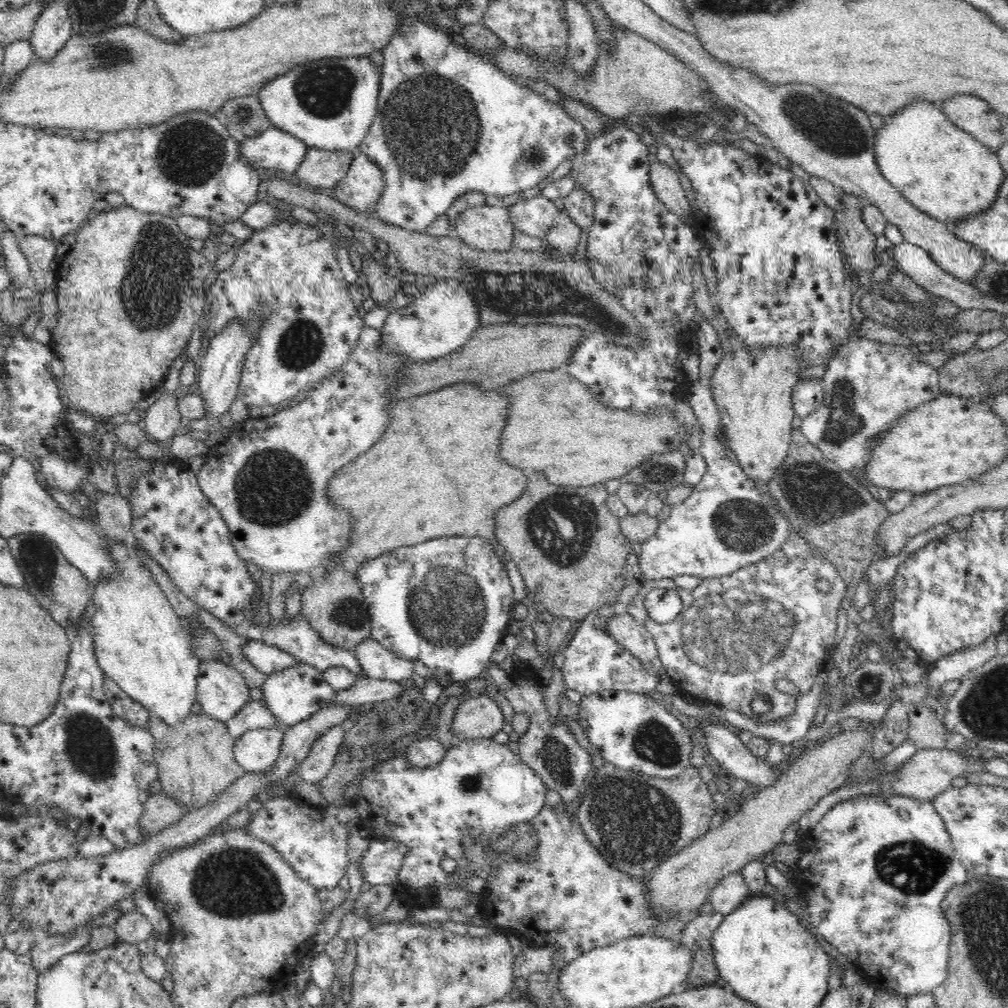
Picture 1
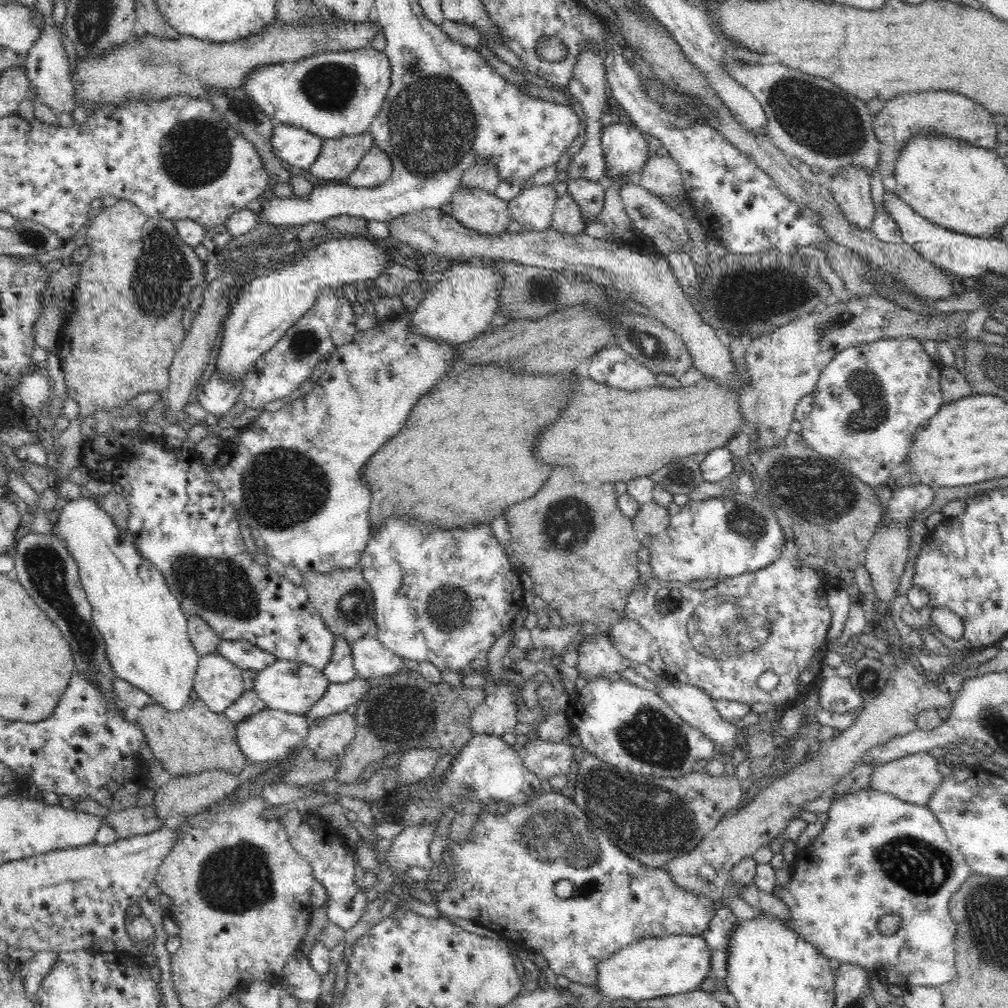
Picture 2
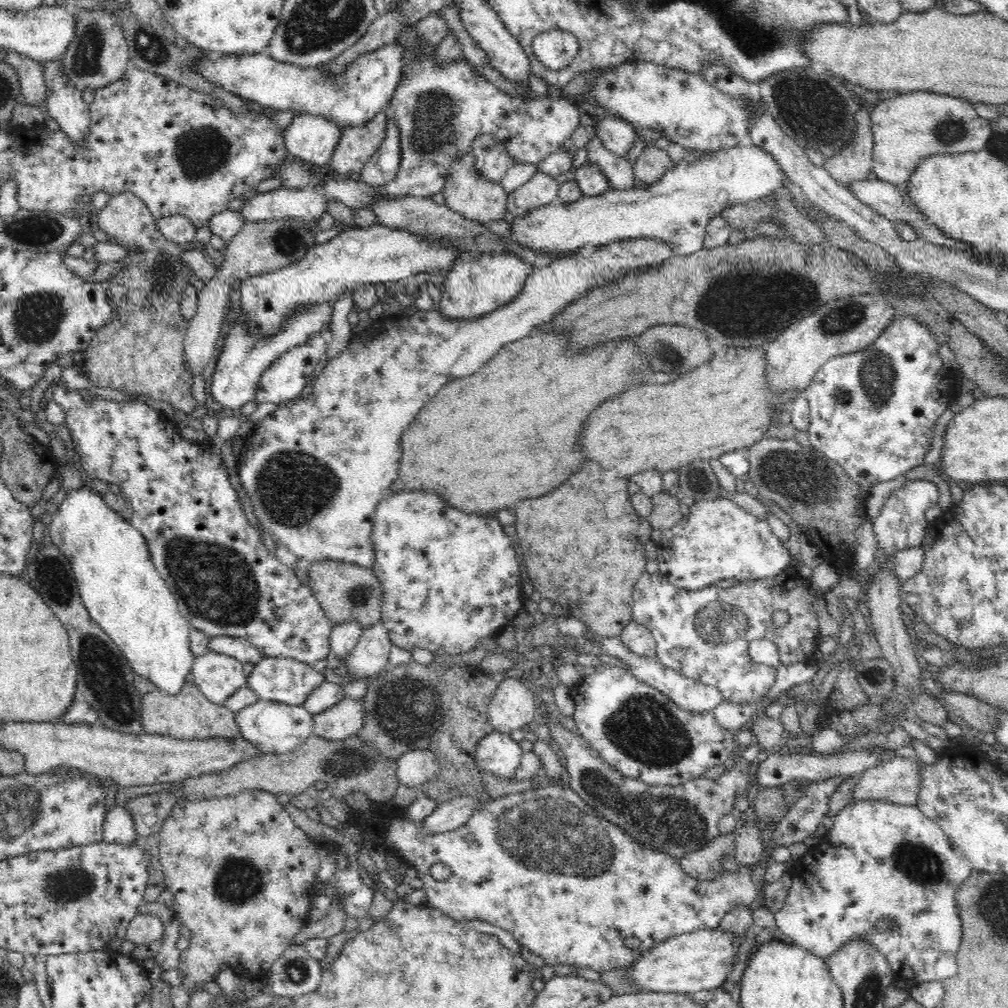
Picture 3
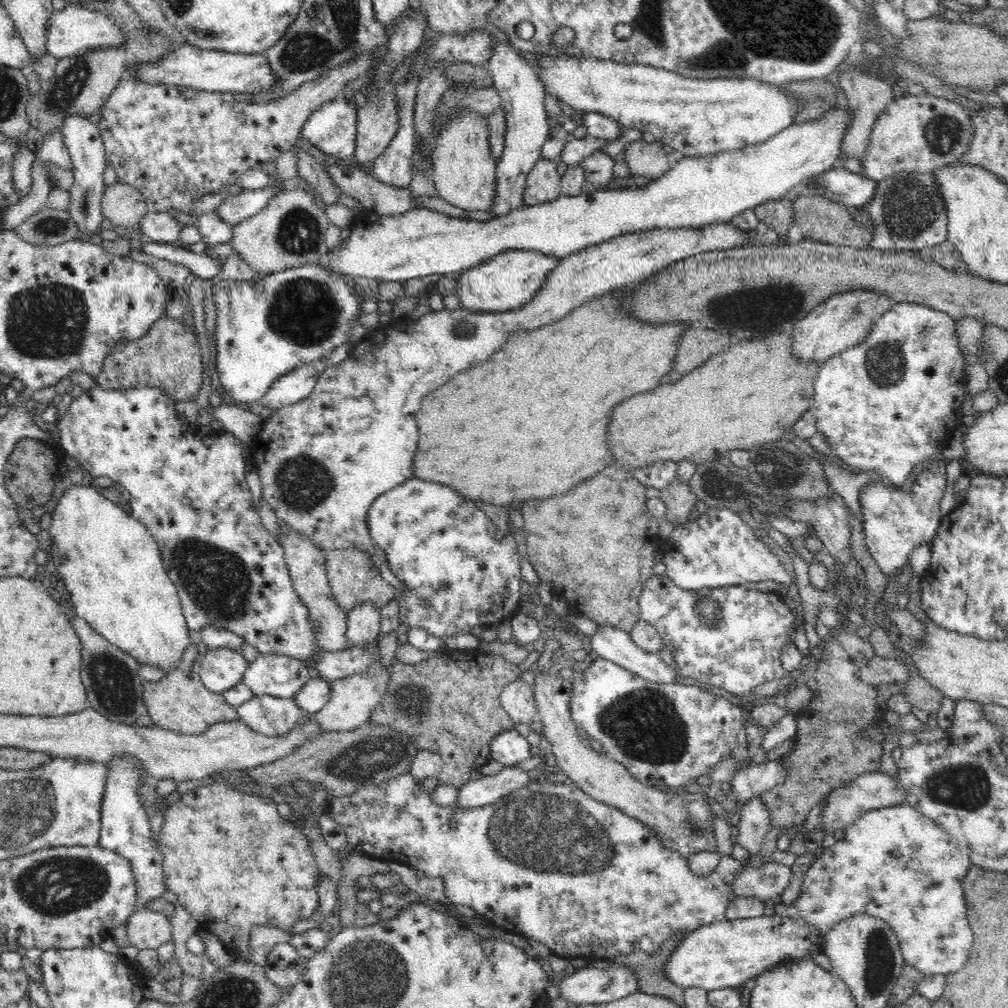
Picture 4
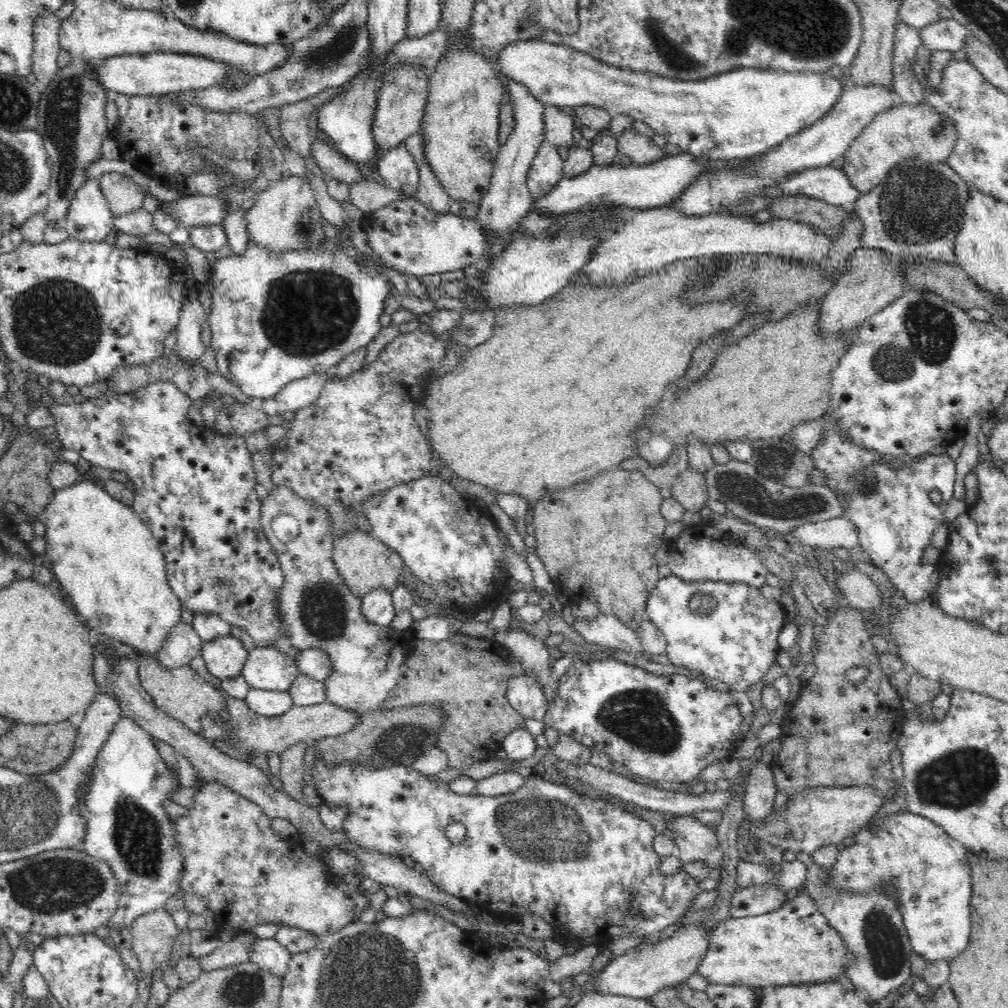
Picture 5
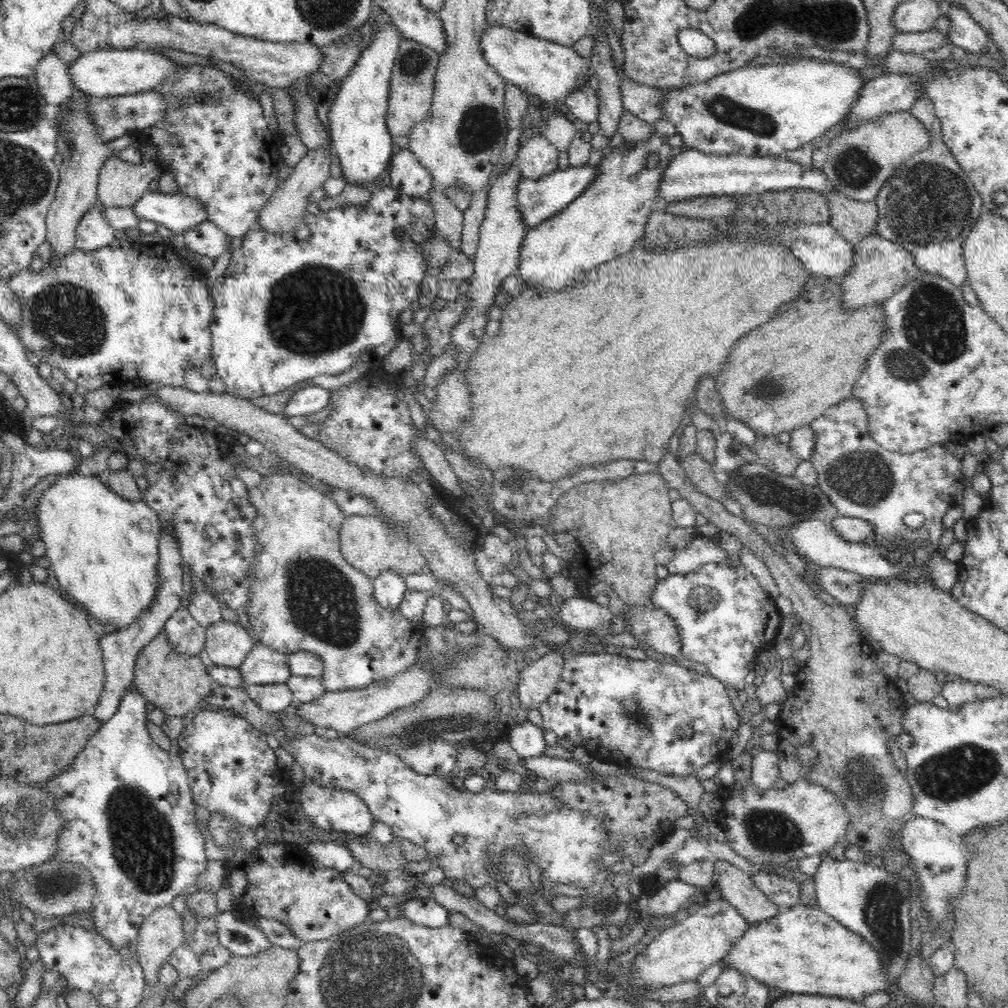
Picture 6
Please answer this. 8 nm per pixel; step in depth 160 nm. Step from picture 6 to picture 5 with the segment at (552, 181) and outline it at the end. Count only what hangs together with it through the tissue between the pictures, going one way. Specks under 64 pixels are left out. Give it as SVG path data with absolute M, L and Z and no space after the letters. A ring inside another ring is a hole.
M689 153L666 156L659 162L648 165L630 165L598 167L593 165L584 175L575 178L563 178L548 195L533 202L534 208L546 215L560 217L584 208L596 208L604 204L614 204L624 208L625 220L629 220L638 211L671 206L680 194L702 176L704 167L698 165L696 157ZM830 165L795 172L774 187L786 195L806 195L841 207L851 207L861 196L845 172Z

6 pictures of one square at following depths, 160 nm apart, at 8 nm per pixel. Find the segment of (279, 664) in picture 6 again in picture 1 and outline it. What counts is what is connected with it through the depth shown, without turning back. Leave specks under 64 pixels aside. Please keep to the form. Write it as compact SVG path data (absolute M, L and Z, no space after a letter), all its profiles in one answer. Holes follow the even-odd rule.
M305 663L268 675L262 690L267 709L286 728L310 718L332 703L335 696L335 690L324 680L323 672Z

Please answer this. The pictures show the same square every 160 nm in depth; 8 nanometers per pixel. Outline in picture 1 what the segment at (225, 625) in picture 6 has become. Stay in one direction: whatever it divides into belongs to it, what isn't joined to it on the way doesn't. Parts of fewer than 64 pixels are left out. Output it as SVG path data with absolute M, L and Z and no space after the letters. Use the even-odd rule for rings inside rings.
M221 660L201 662L197 701L203 708L202 712L226 723L250 700L248 685L232 665Z

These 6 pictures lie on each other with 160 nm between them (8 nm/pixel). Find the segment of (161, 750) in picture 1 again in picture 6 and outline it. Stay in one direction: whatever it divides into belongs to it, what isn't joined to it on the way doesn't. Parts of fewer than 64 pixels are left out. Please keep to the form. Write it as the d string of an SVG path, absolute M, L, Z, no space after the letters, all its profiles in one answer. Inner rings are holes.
M164 632L150 640L136 660L133 685L147 702L167 716L180 716L188 720L198 710L198 704L210 696L213 684L203 655L176 654Z

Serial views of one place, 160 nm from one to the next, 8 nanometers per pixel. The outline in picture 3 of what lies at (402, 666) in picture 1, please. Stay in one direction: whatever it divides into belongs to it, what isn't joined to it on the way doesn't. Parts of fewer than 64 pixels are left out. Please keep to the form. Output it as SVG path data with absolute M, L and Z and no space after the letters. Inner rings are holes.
M382 622L369 627L362 634L351 654L343 661L348 672L346 676L355 674L356 678L373 679L389 669L390 647L392 646L388 631Z

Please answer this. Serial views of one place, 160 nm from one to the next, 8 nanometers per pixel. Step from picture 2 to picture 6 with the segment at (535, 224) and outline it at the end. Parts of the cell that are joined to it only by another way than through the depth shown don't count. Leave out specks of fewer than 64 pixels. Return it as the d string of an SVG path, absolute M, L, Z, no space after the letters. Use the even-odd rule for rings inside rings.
M541 132L528 140L523 140L516 160L520 167L521 177L536 181L551 176L552 172L558 170L558 155L559 151Z

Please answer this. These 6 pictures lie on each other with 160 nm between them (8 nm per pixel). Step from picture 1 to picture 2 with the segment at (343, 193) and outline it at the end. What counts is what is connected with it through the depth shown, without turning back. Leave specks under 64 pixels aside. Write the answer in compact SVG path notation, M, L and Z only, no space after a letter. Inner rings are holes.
M373 147L344 182L348 189L372 189L384 184L392 171L393 164L388 155Z

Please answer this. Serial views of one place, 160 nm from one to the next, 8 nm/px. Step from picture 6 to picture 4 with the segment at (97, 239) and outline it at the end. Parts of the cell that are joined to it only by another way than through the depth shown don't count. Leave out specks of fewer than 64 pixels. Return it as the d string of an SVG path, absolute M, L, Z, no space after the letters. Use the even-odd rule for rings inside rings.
M70 114L62 124L63 142L73 164L74 183L70 190L70 204L67 209L72 222L78 227L79 237L88 237L93 233L99 233L104 215L102 214L101 202L105 194L104 184L105 147L104 140L100 135L98 126L92 124L89 118L82 114Z

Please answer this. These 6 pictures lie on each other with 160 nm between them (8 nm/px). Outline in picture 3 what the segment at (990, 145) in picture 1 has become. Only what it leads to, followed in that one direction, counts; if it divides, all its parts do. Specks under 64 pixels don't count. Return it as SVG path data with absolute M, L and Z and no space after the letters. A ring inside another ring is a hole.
M906 91L899 93L896 98L880 100L872 109L870 118L872 118L872 133L875 141L872 170L879 180L892 185L908 182L916 165L928 156L980 152L988 148L989 141L995 134L989 122L978 115L970 101L930 91Z

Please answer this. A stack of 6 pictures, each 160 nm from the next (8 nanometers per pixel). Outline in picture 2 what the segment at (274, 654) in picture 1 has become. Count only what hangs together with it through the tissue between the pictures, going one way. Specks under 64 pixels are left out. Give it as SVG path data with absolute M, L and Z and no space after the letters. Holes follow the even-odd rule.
M221 640L217 652L244 671L257 671L277 662L277 657L258 648L248 640Z

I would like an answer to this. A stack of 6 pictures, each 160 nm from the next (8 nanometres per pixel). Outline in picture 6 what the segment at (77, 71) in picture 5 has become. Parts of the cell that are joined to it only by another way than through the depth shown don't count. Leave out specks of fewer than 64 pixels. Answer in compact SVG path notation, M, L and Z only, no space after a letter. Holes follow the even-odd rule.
M74 87L73 94L68 100L65 100L59 108L64 111L58 111L57 116L62 118L58 126L58 142L56 142L55 164L60 172L60 184L56 197L50 205L47 217L47 239L51 244L53 253L59 258L68 256L72 250L76 250L76 227L78 221L84 213L96 208L98 204L98 184L100 168L104 166L109 159L118 157L130 164L142 163L142 154L136 148L126 148L122 151L110 150L107 143L100 138L97 132L97 125L89 114L88 104L91 98L86 93L79 92Z

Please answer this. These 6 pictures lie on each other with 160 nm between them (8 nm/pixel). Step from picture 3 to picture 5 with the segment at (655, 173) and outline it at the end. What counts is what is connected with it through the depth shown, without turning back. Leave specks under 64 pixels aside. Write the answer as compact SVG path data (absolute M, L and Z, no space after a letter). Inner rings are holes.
M634 128L627 129L617 140L617 151L628 157L633 165L648 165L666 157L662 148L652 141L652 137L642 135Z

